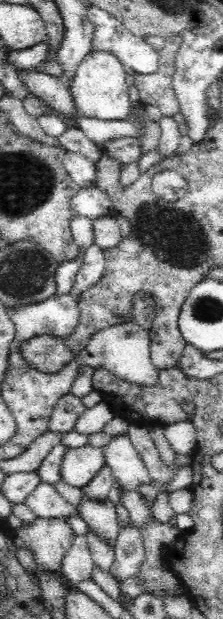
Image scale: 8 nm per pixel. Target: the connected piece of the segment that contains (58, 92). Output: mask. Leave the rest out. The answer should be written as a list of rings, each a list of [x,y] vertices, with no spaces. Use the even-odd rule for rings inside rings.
[[[32,67],[20,73],[20,80],[26,86],[28,93],[39,97],[49,109],[70,115],[76,108],[70,88],[61,78],[41,73]]]

